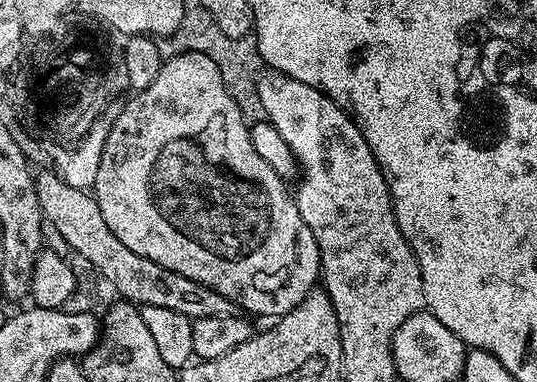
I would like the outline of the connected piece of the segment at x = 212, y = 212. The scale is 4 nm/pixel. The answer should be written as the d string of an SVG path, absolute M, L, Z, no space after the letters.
M195 51L173 55L171 59L163 62L156 81L152 81L148 89L139 91L130 98L125 100L126 108L122 112L119 110L115 114L113 123L110 124L108 141L104 145L104 153L100 157L100 169L96 169L96 181L92 188L92 194L100 205L100 213L104 213L104 221L108 229L112 229L112 233L116 233L116 237L120 237L120 241L124 241L124 245L132 249L132 253L140 257L148 257L148 261L156 261L156 265L160 265L166 271L192 277L192 281L200 285L208 285L208 289L220 293L226 299L231 299L235 308L251 316L281 317L296 309L296 305L300 305L300 301L304 301L304 297L308 297L308 293L315 290L320 279L322 258L318 252L316 237L312 237L312 229L308 229L304 217L300 217L297 198L292 194L291 188L290 191L286 188L289 187L287 180L281 179L252 146L248 121L242 116L236 101L232 101L229 91L226 90L216 61L212 61L212 57L204 53Z

